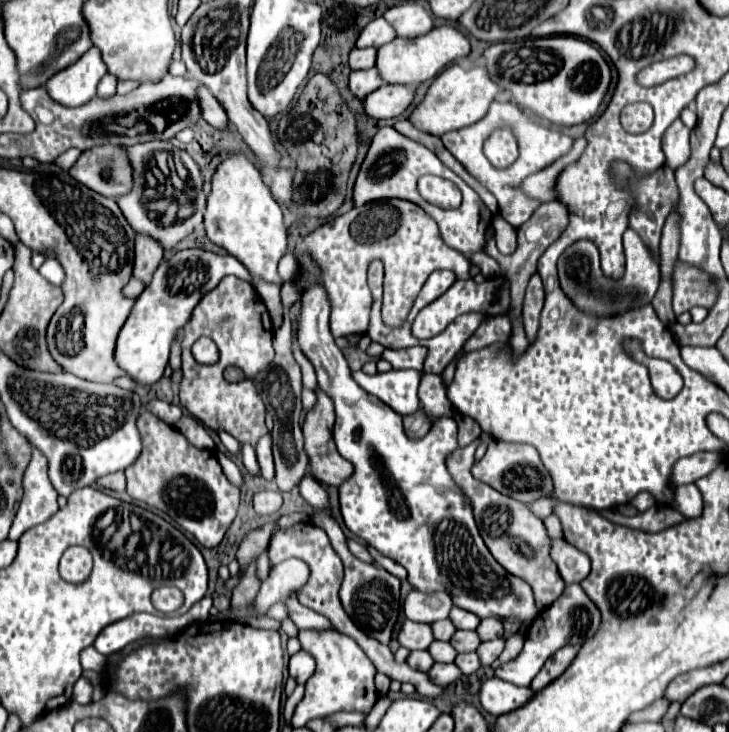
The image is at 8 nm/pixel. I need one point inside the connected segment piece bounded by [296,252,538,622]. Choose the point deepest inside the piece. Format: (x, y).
(402, 500)

